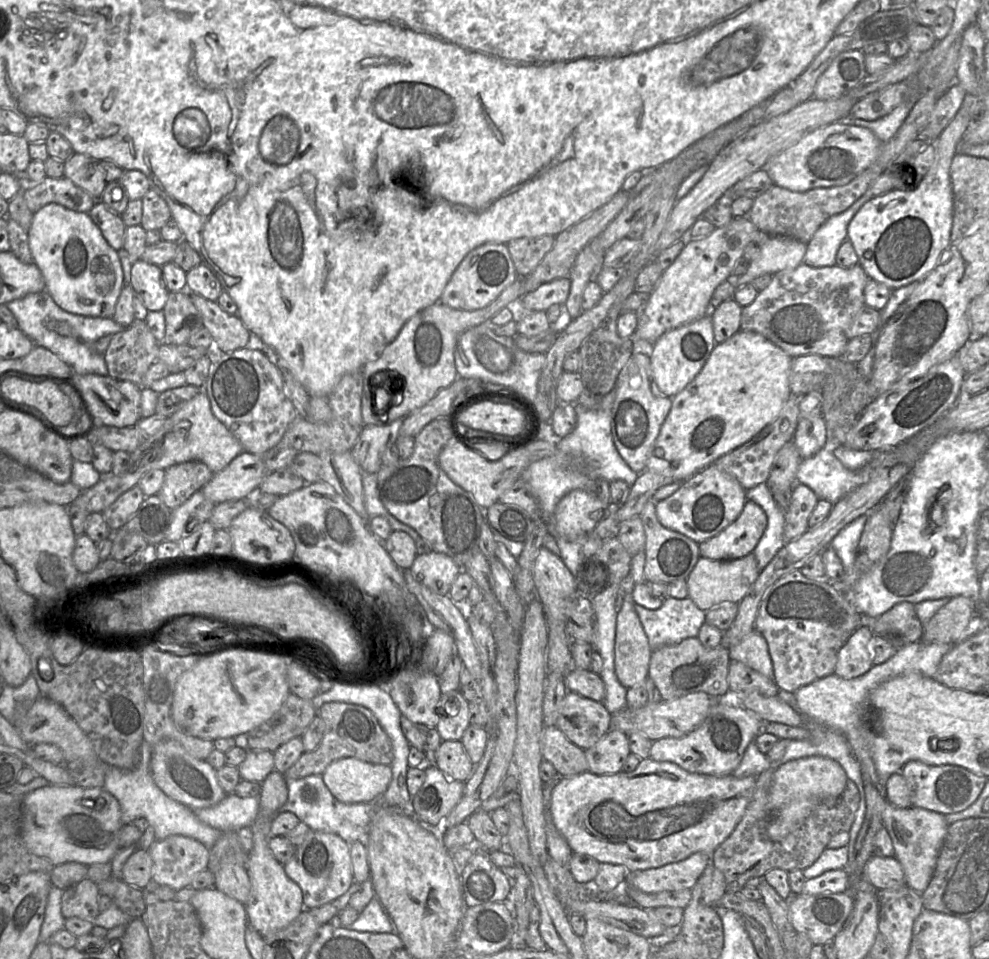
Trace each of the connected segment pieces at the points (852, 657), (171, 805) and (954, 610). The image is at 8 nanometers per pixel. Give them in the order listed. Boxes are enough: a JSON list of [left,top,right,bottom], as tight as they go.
[[834,626,874,679],[104,740,224,850],[922,597,973,643]]

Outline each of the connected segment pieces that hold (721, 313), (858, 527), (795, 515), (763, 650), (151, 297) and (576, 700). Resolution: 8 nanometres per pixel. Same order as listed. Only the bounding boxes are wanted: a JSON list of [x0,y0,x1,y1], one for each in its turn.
[[710,298,742,343],[829,513,869,572],[784,482,819,542],[728,629,773,679],[129,259,170,311],[557,691,611,750]]

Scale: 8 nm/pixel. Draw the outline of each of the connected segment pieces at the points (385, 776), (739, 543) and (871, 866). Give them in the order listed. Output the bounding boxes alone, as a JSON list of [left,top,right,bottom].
[[322,758,392,804],[700,500,768,560],[864,855,906,890]]

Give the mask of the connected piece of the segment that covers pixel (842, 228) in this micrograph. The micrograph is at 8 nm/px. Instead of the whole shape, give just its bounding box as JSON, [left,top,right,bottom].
[803,191,873,267]

